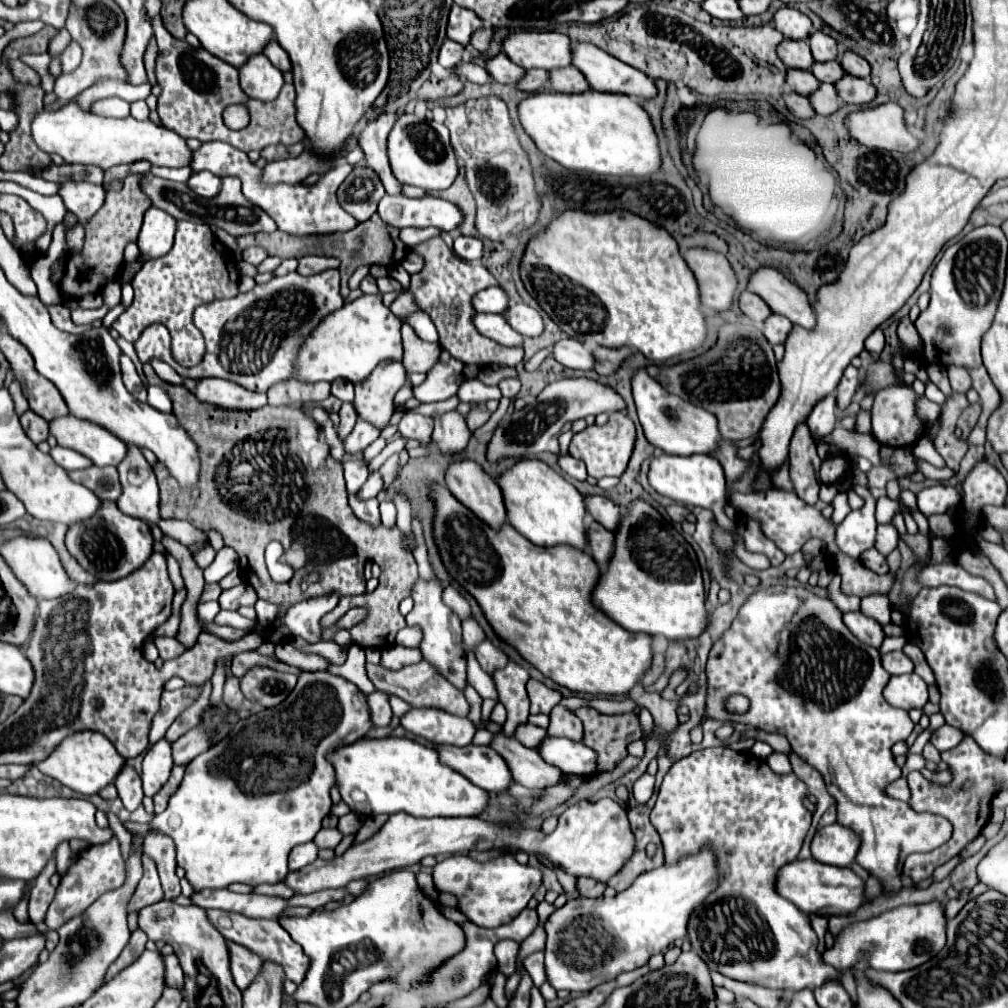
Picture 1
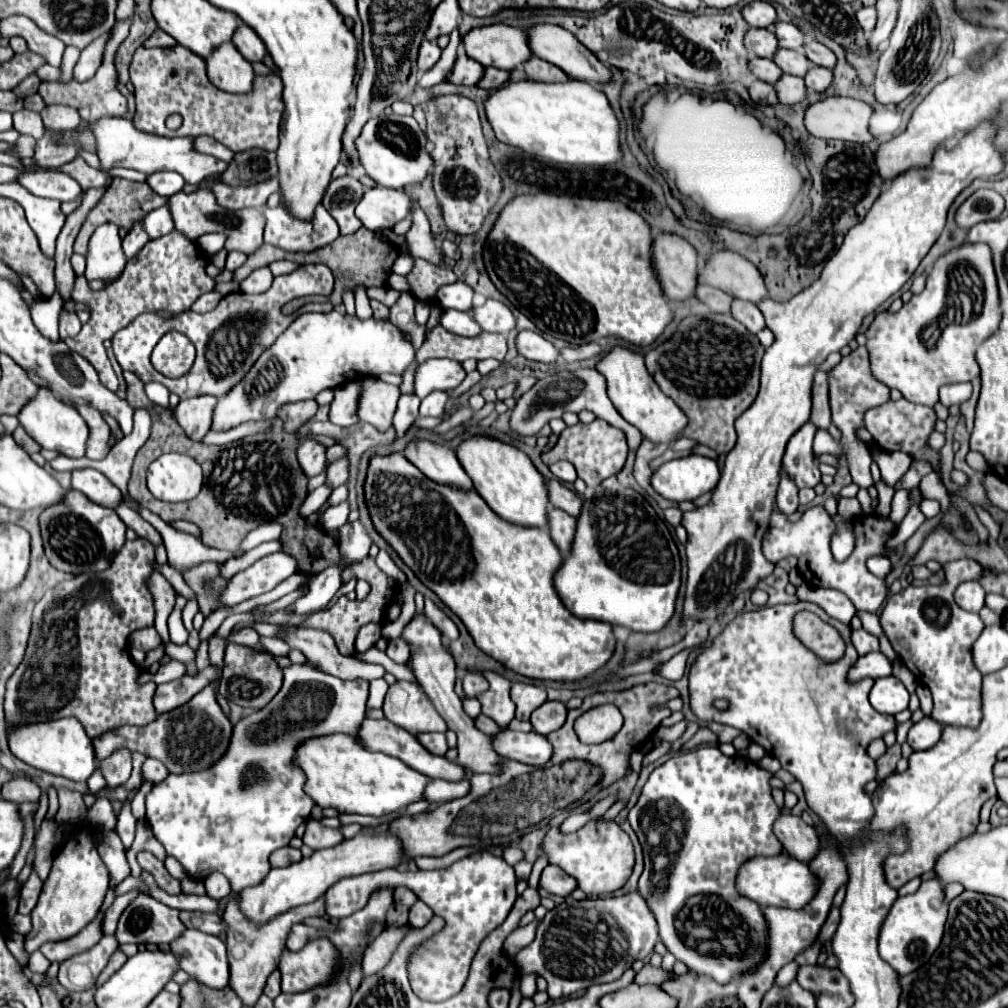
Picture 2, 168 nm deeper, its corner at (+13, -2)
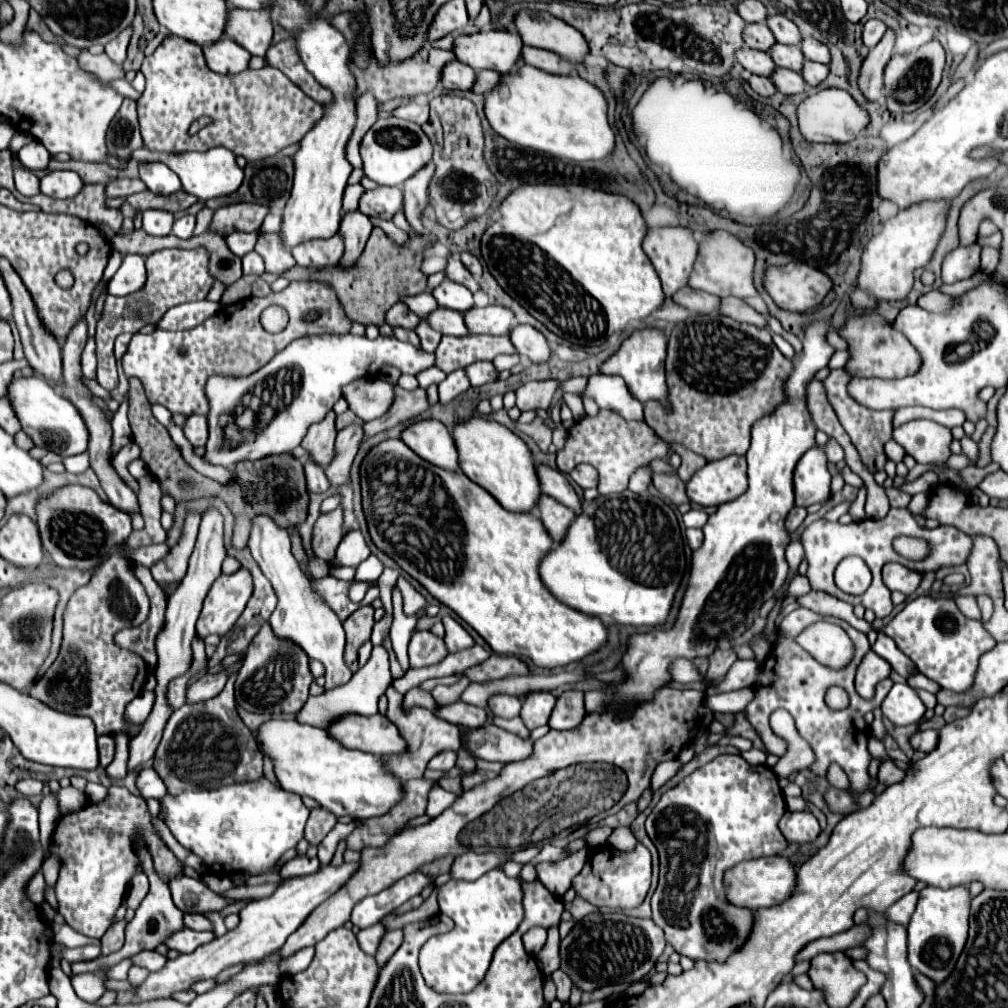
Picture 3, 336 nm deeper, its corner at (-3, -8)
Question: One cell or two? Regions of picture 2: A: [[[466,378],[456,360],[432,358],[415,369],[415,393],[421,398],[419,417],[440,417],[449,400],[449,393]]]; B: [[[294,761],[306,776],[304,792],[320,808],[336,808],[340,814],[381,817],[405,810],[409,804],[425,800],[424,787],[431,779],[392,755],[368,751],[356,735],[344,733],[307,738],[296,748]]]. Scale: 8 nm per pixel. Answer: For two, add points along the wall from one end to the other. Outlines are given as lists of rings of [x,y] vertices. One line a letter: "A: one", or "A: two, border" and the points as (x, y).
A: two, border (449, 392), (447, 390), (435, 389), (421, 399)
B: one

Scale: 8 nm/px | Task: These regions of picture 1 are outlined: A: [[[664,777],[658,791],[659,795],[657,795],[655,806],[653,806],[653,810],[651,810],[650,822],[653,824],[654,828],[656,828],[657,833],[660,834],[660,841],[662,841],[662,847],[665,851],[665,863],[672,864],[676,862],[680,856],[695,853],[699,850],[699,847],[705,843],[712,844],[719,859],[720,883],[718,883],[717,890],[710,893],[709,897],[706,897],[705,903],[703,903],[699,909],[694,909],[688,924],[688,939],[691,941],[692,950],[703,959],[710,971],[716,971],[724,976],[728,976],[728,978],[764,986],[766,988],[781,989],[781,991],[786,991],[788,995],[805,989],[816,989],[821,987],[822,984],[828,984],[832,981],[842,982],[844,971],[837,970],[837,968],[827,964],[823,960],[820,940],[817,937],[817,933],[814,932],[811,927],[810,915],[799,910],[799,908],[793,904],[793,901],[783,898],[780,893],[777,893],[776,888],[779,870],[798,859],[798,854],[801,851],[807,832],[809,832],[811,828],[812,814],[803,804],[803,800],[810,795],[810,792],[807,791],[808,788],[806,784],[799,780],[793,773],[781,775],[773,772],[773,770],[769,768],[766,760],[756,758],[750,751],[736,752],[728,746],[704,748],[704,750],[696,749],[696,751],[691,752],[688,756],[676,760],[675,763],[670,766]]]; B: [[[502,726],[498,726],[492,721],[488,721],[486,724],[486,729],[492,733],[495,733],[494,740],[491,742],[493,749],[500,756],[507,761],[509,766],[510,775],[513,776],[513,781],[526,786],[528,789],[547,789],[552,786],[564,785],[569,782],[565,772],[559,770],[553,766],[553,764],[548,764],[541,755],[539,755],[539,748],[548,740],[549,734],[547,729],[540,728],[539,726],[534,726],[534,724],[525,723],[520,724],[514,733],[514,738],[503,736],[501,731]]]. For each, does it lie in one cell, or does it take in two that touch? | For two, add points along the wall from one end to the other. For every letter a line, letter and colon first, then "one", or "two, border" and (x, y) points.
A: one
B: two, border (514, 736), (525, 746), (538, 751)

